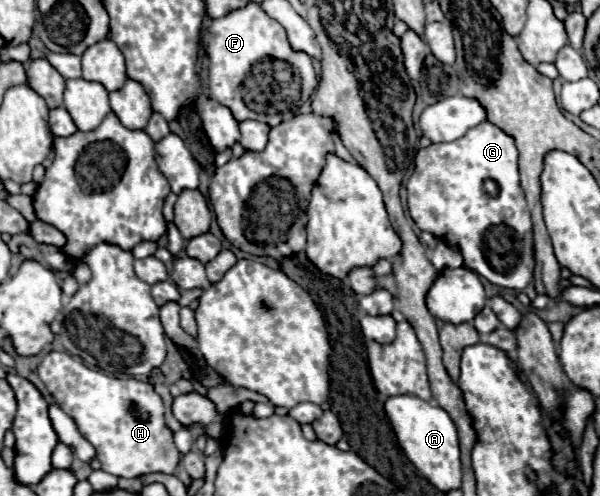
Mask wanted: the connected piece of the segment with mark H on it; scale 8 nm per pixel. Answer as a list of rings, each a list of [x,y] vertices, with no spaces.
[[[50,352],[40,362],[38,374],[54,402],[76,420],[80,434],[96,448],[102,470],[120,478],[138,478],[150,472],[174,472],[180,452],[164,422],[162,398],[154,392],[152,384],[136,378],[120,380],[106,376],[100,369],[86,368],[68,352]]]

